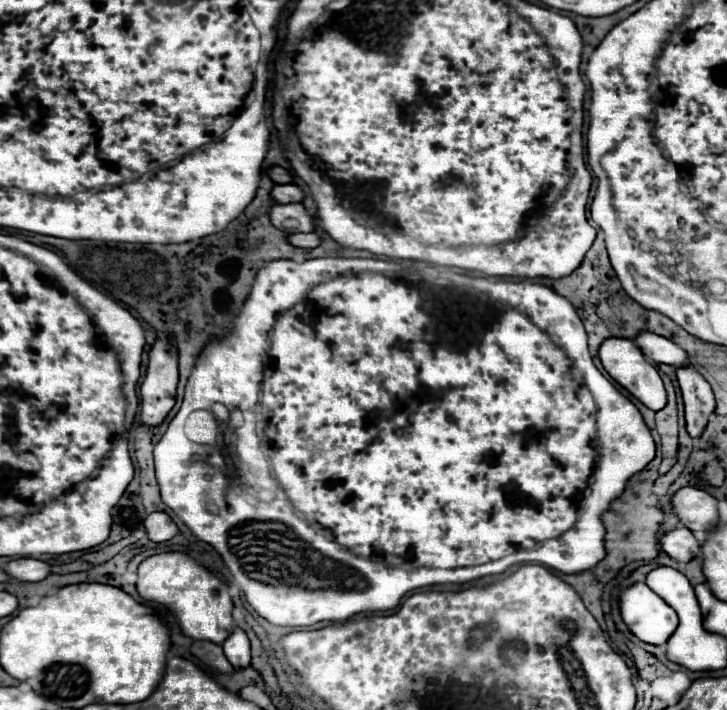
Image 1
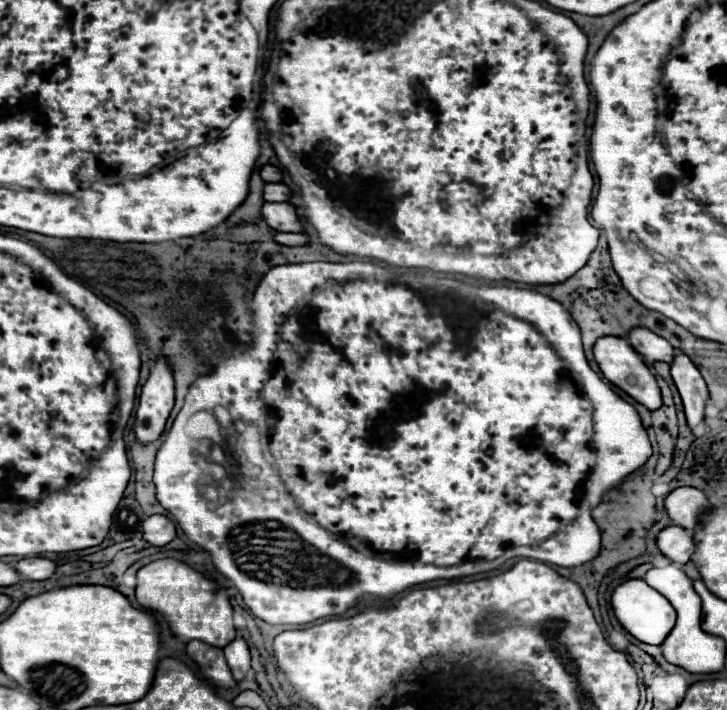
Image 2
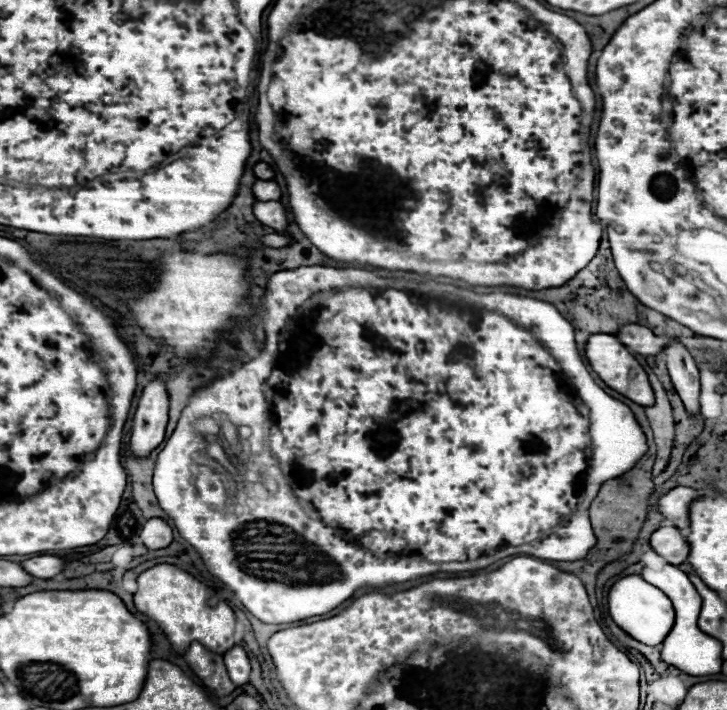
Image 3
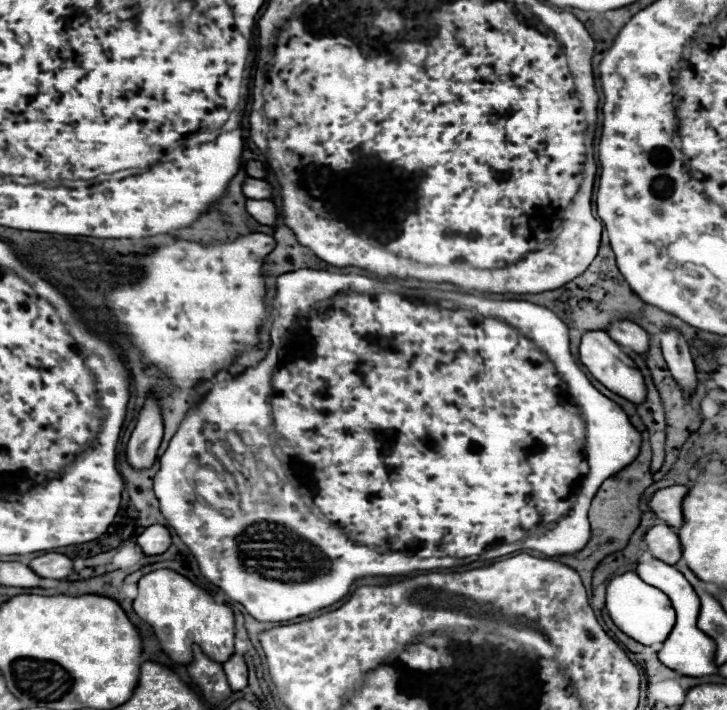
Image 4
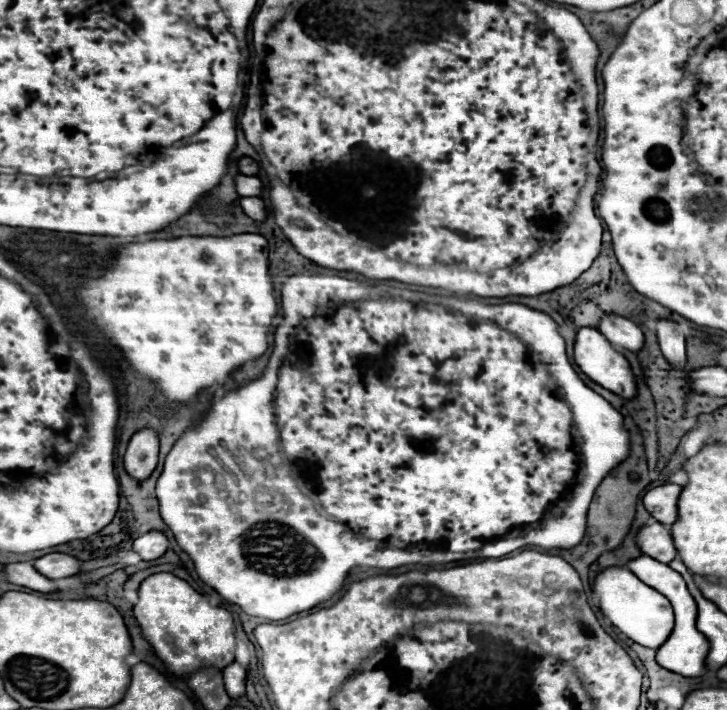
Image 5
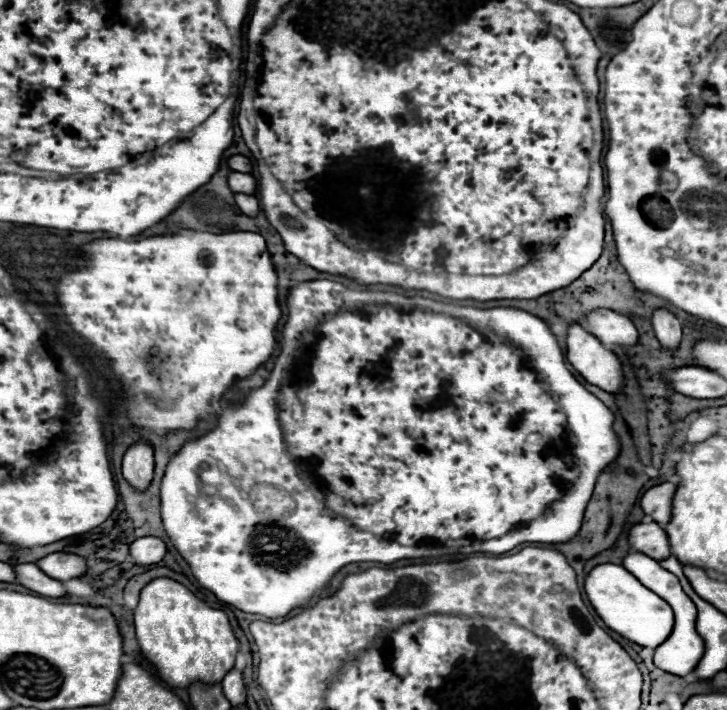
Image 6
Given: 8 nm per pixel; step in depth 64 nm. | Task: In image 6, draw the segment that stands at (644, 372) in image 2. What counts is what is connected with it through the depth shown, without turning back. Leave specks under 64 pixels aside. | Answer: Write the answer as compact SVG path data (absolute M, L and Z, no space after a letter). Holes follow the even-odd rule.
M572 326L566 340L568 362L594 386L606 392L618 394L624 390L624 372L620 358L606 350L602 342L584 330L582 326Z

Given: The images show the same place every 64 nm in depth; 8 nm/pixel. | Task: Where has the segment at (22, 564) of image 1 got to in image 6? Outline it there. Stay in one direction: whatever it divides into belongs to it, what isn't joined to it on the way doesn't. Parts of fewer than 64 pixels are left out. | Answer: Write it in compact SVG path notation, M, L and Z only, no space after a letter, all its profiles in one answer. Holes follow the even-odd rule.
M64 552L48 554L42 560L38 560L36 566L46 576L56 580L70 580L70 578L80 578L86 574L86 560L76 554L64 554Z

